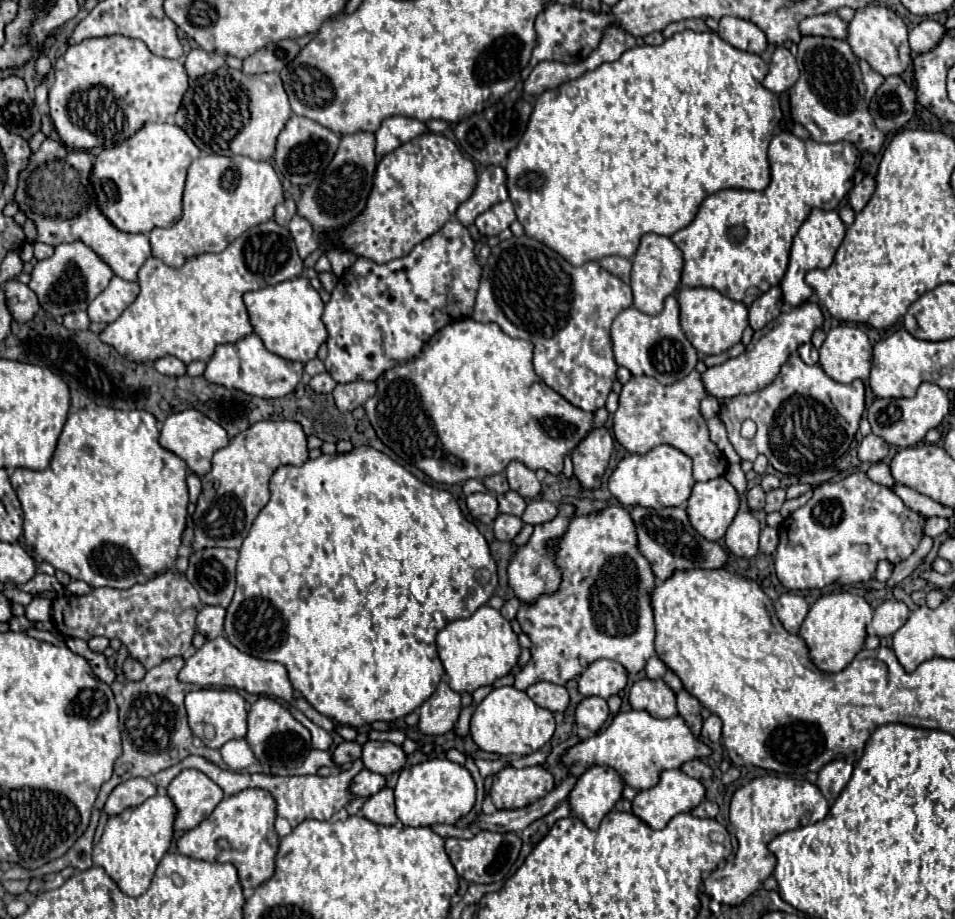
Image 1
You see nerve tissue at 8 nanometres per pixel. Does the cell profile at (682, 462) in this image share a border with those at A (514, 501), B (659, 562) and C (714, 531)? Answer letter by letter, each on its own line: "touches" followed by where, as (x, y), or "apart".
A: apart
B: touches (656, 509)
C: touches (690, 493)

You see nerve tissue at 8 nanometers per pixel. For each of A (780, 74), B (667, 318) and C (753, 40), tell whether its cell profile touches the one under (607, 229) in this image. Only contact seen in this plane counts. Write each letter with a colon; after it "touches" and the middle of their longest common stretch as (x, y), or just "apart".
A: touches (766, 87)
B: apart
C: touches (736, 47)

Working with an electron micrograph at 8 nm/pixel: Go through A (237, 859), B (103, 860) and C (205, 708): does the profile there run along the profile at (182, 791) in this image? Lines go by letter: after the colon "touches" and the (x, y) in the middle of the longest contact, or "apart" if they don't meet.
A: touches (205, 817)
B: touches (174, 807)
C: apart

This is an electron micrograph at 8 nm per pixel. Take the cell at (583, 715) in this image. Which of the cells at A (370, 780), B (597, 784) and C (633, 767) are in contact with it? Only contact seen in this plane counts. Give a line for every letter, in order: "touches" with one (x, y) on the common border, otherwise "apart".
A: apart
B: apart
C: touches (602, 728)

